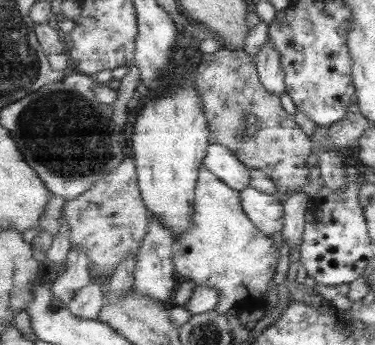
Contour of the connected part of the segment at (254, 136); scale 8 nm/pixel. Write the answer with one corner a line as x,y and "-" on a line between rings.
220,48
213,53
204,53
198,67
199,77
196,83
211,129
209,145
222,144
230,148
246,168
264,172
268,177
272,176
272,182
281,193
302,190
310,197
316,196
322,190
324,183
321,178
310,181
308,158
314,153
314,143
308,137
307,131
296,122
295,115
288,114
288,111
284,110
281,97
272,94
263,85
256,61
250,59
243,49
234,51
230,48

